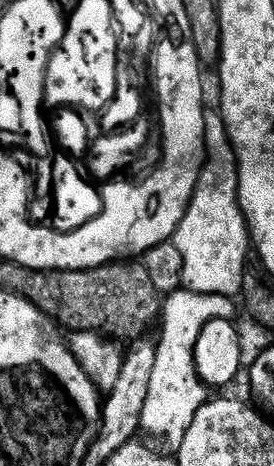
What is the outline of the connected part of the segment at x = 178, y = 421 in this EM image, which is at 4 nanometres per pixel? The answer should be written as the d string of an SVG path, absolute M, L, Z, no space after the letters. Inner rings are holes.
M186 288L164 298L163 316L159 321L161 338L155 341L155 369L151 374L146 403L143 404L140 428L153 437L165 437L170 450L181 448L183 435L187 435L187 427L191 427L191 419L195 419L199 407L211 397L210 390L195 367L195 347L199 335L203 327L215 319L227 321L236 318L237 309L233 304L235 301L232 297L193 293Z

